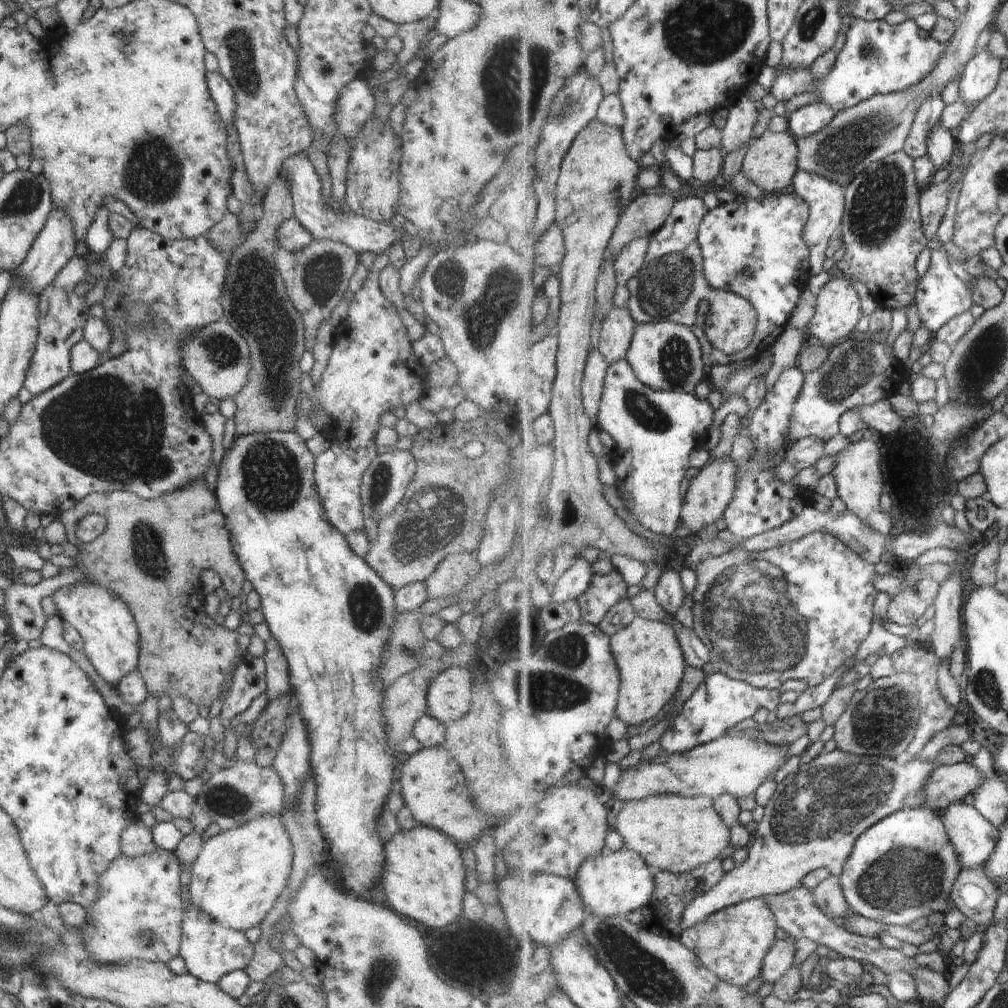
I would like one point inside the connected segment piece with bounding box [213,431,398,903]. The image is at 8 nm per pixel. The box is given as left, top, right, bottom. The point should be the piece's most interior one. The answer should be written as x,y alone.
331,615

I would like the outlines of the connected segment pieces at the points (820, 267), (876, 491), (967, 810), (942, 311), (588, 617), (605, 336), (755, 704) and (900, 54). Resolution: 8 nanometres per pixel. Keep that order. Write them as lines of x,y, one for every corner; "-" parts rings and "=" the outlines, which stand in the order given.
799,170
798,178
794,182
795,191
799,196
805,198
810,204
810,220
804,228
804,242
813,250
812,256
812,276
818,276
824,272
824,262
826,262
826,250
832,240
832,236
838,234
844,224
846,216
846,192
847,190
838,184
828,180
820,174
=
861,440
852,443
846,450
836,455
836,467
833,470
838,484
840,484
840,497
860,519
872,526
875,530
882,532
885,536
891,536
894,522
892,516
882,510
882,495
885,494
884,474
882,474
881,446
874,440
=
963,802
952,804
943,813
950,838
960,854
963,868
985,866
997,852
1001,830
992,824
976,806
=
933,250
932,267
930,271
922,277
921,287
917,292
917,307
920,311
920,317
922,321
928,326
928,329
934,336
938,335
938,332
942,331
942,328
946,327
946,324
970,310
975,305
973,300
973,294
970,292
970,288
966,286
966,282
958,276
954,270
950,268
948,263
948,254
946,251
=
616,569
611,574
596,574
593,587
579,599
583,611
582,620
601,625
608,612
628,596
628,590
628,582
=
614,308
602,328
602,342
599,350
608,364
616,364
622,358
628,358
628,352
634,344
639,323
632,317
629,308
=
725,672
707,676
677,714
674,726
664,733
660,741
662,750
665,749
668,754
686,754
698,746
723,738
734,726
753,719
756,712
764,708
768,692
770,690
731,678
=
857,18
850,24
845,47
839,54
834,70
828,76
816,76
813,72
814,66
798,70
782,64
777,69
777,84
774,84
771,94
784,103
805,92
817,94
822,98
822,103
832,106
840,113
871,100
878,94
893,94
912,89
912,86
918,86
926,76
936,70
948,48
946,43
934,39
932,35
922,38
920,29
921,26
913,19
892,26
884,19
868,22

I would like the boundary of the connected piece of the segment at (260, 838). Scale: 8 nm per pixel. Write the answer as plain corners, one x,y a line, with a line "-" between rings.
280,815
260,816
256,820
247,821
240,827
221,831
203,842
198,858
192,864
192,880
188,886
188,896
190,896
188,900
192,906
206,912
218,924
240,933
264,922
268,912
274,908
278,896
286,888
290,868
294,862
294,846
292,846
288,830
284,828
280,820

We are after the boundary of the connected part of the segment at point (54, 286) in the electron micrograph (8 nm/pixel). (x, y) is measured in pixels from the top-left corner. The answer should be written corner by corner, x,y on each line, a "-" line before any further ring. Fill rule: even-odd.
74,256
52,280
52,284
39,294
38,337
24,382
24,387
31,395
43,394
73,374
70,354
72,348
83,340
83,331
91,316
91,307
86,303
86,293
78,295
75,287
87,280
86,260
83,257

